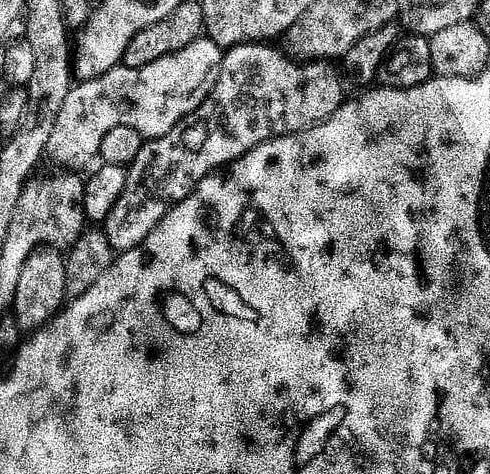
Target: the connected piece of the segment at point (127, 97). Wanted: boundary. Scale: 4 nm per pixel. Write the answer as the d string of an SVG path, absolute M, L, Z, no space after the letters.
M200 36L185 49L142 65L139 69L120 66L93 81L80 81L70 89L57 114L57 124L53 128L53 134L48 137L46 150L48 161L61 164L63 166L60 167L63 168L81 168L77 166L87 165L100 155L105 136L120 124L137 130L144 140L151 141L165 137L174 130L175 123L188 115L189 117L194 115L213 93L224 55L222 47L207 36Z

